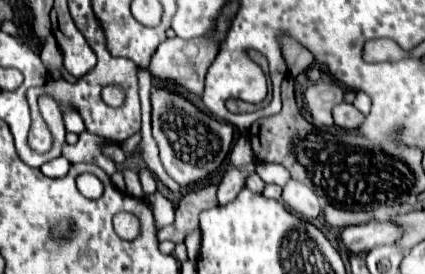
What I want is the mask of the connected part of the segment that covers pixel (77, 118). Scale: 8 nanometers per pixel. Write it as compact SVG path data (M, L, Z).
M60 104L60 110L62 110L62 114L64 114L62 120L64 120L64 126L66 126L68 132L82 134L82 132L86 130L84 120L82 120L82 116L78 114L78 110L74 110L74 108L66 108L66 106L62 106L62 104Z

